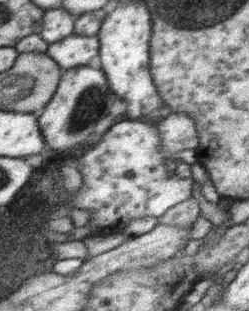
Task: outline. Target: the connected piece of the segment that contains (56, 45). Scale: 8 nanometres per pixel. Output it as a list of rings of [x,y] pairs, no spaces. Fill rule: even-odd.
[[[72,34],[49,44],[47,55],[65,70],[99,60],[100,42],[98,36]]]

